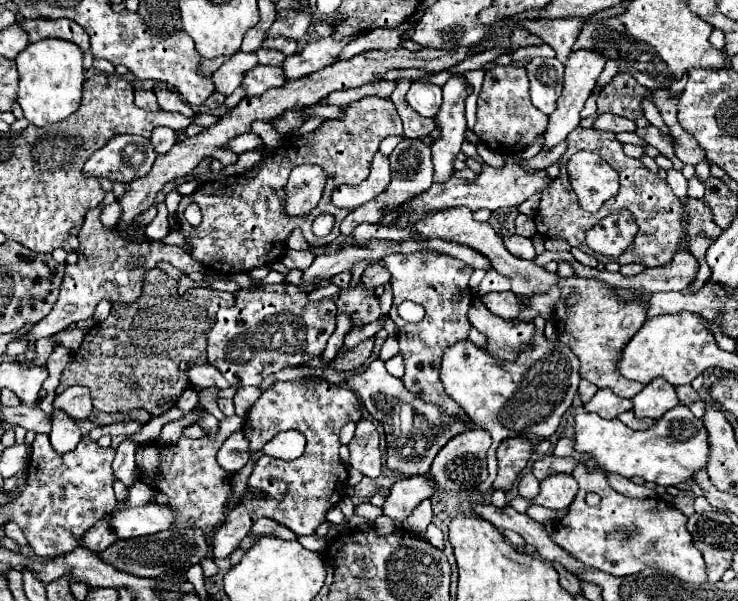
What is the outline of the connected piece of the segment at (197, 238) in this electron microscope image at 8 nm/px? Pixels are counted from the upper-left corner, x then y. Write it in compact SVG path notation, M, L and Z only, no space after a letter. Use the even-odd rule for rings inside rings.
M376 95L362 97L360 101L346 105L340 119L326 119L318 129L310 133L288 135L286 139L282 139L282 143L272 151L272 155L264 155L252 167L252 171L256 173L252 179L246 175L232 175L224 181L204 183L194 193L184 195L176 211L176 221L186 243L192 245L192 259L198 259L198 263L204 265L208 271L232 275L240 271L248 273L254 267L274 263L276 257L282 255L286 239L294 227L300 227L304 239L312 247L332 243L340 235L340 223L348 215L348 211L332 207L330 193L342 183L356 185L364 181L368 177L372 157L378 153L380 141L388 135L402 135L402 121L392 99L382 99ZM300 163L320 165L330 179L330 189L324 189L324 197L314 207L310 218L308 215L288 217L283 210L289 173L294 169L294 165ZM190 203L198 203L202 211L202 223L198 227L192 227L182 215L186 205ZM320 213L332 213L336 217L334 229L324 239L312 233L312 217L318 217Z

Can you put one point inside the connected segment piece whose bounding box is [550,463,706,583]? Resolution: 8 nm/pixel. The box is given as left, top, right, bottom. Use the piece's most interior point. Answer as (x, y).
(621, 536)

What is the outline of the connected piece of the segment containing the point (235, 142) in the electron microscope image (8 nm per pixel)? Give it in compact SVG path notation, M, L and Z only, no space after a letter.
M250 131L250 133L244 133L244 135L236 137L236 139L232 139L228 147L240 155L240 153L244 153L244 151L252 151L252 149L256 149L260 143L262 143L262 139L260 139L256 133Z

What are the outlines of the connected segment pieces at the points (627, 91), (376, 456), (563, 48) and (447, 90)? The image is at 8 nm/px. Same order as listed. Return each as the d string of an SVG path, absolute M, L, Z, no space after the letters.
M618 73L598 95L598 113L612 113L636 121L644 117L642 101L650 89L640 87L628 73Z
M368 419L358 421L356 433L348 447L350 447L350 465L358 469L362 475L376 479L380 475L382 455L380 455L378 431Z
M538 19L538 21L524 21L524 27L538 35L544 43L548 43L556 51L556 59L562 63L568 61L572 55L572 45L578 37L584 19Z
M450 79L444 87L444 103L436 115L440 137L432 141L434 183L446 183L454 175L454 161L464 143L466 117L464 101L468 97L466 85L460 79Z

